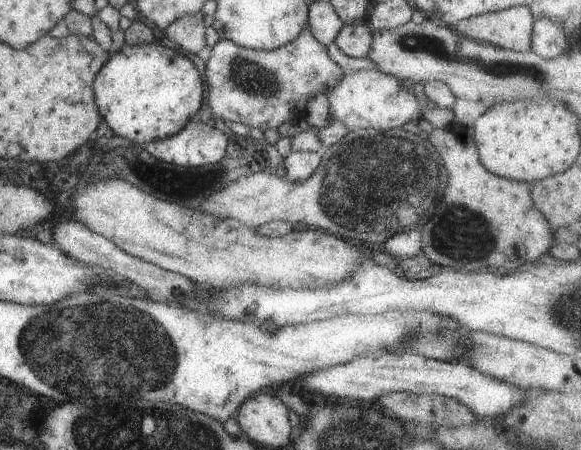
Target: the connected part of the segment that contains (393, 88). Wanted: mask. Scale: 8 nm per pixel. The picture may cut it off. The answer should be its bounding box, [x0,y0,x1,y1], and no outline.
[327,69,425,132]

